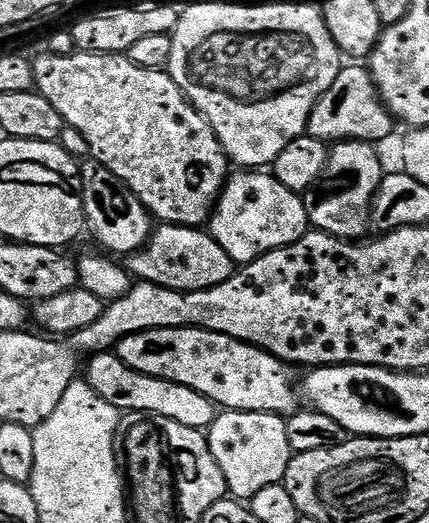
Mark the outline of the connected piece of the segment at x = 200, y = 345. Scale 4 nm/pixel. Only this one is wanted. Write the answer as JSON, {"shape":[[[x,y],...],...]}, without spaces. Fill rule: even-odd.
{"shape":[[[162,328],[138,332],[119,341],[117,355],[121,358],[121,362],[125,362],[125,366],[141,374],[149,374],[153,378],[165,378],[169,382],[189,386],[189,390],[205,394],[205,398],[209,398],[223,410],[291,414],[297,408],[295,405],[297,376],[295,380],[294,374],[291,373],[294,372],[292,365],[285,360],[278,360],[263,348],[254,348],[252,344],[246,344],[237,338],[229,338],[225,334],[217,334],[204,328]]]}

